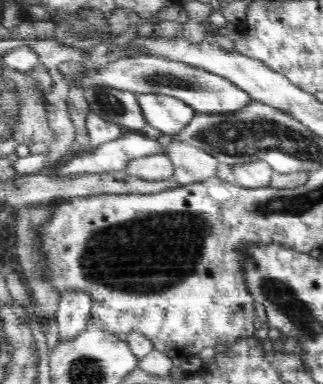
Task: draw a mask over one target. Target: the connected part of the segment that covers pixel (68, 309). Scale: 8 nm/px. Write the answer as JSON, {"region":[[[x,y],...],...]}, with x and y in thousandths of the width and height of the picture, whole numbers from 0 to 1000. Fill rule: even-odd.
{"region":[[[211,760],[186,773],[173,813],[186,888],[220,883],[266,854],[282,797],[272,760]]]}

